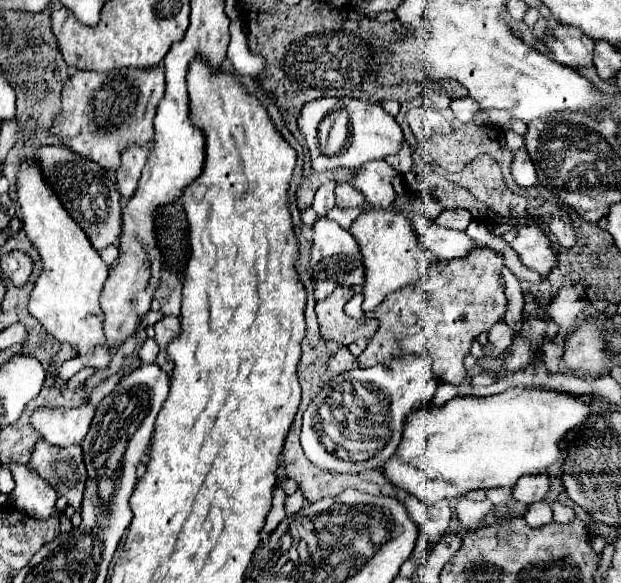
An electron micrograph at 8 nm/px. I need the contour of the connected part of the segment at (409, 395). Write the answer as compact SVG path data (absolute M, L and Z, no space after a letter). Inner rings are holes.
M407 355L403 359L393 359L391 365L375 365L375 367L357 367L341 373L333 381L329 381L321 393L309 403L303 415L303 431L301 431L301 447L305 455L321 469L335 473L361 473L367 469L381 469L383 463L397 451L401 441L403 425L409 413L427 407L435 395L437 379L431 373L429 359L421 355Z

